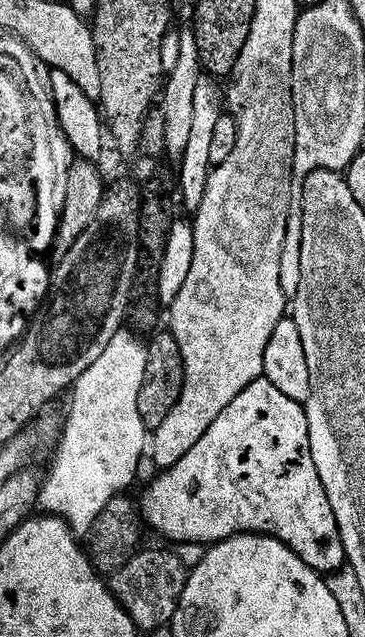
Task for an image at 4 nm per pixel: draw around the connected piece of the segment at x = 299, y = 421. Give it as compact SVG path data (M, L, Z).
M264 377L257 379L252 385L248 385L248 389L244 389L244 393L240 393L240 397L236 397L236 401L232 401L232 405L228 405L228 409L224 409L224 413L220 413L220 417L216 417L212 429L208 429L208 433L204 433L204 437L200 437L200 441L196 441L196 445L192 445L192 449L188 449L188 453L184 453L184 457L180 457L180 461L174 467L165 468L159 475L162 476L147 489L142 503L140 499L140 510L145 526L149 530L151 527L156 534L171 539L174 545L185 543L213 545L237 535L268 535L272 539L280 540L288 549L292 549L292 553L299 555L313 571L317 571L323 577L329 577L347 566L344 541L340 537L340 529L336 525L336 513L332 513L328 493L324 493L320 473L316 473L316 461L312 461L306 408L303 404L292 401L292 397L284 397L284 393L280 393L280 389L276 389L276 385L272 385L272 381L268 381Z

